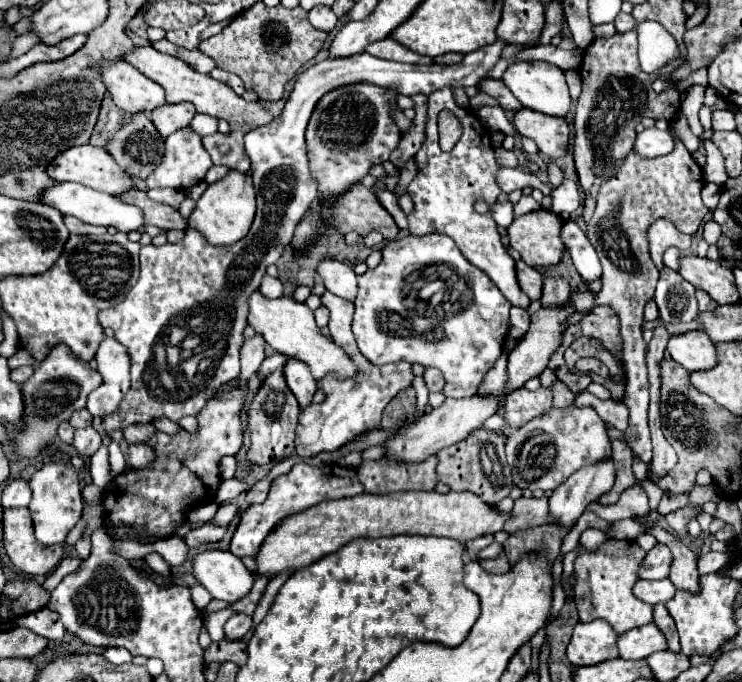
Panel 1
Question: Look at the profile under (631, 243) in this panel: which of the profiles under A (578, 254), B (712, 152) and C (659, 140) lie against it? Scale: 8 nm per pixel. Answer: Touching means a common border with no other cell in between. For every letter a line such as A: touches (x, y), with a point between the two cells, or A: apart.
A: touches (596, 253)
B: touches (702, 174)
C: touches (658, 156)

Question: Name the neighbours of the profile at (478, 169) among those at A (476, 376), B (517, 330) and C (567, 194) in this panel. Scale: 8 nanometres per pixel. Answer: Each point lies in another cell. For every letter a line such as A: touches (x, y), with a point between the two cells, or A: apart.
A: touches (468, 261)
B: touches (519, 307)
C: apart

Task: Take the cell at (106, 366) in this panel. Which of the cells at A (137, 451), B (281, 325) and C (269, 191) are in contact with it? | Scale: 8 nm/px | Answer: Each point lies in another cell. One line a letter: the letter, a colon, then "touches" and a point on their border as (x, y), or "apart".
A: apart
B: apart
C: touches (130, 370)

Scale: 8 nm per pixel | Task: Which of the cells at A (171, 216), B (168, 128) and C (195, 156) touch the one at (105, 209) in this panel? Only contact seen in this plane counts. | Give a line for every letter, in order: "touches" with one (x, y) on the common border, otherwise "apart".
A: touches (133, 205)
B: apart
C: apart

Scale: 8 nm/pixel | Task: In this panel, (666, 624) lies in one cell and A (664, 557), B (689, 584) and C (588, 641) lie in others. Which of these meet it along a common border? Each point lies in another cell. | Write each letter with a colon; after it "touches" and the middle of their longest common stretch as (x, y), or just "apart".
A: apart
B: apart
C: apart

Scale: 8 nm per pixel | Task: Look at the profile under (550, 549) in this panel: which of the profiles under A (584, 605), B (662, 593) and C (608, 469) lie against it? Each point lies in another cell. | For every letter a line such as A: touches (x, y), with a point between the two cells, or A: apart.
A: apart
B: apart
C: touches (561, 524)

